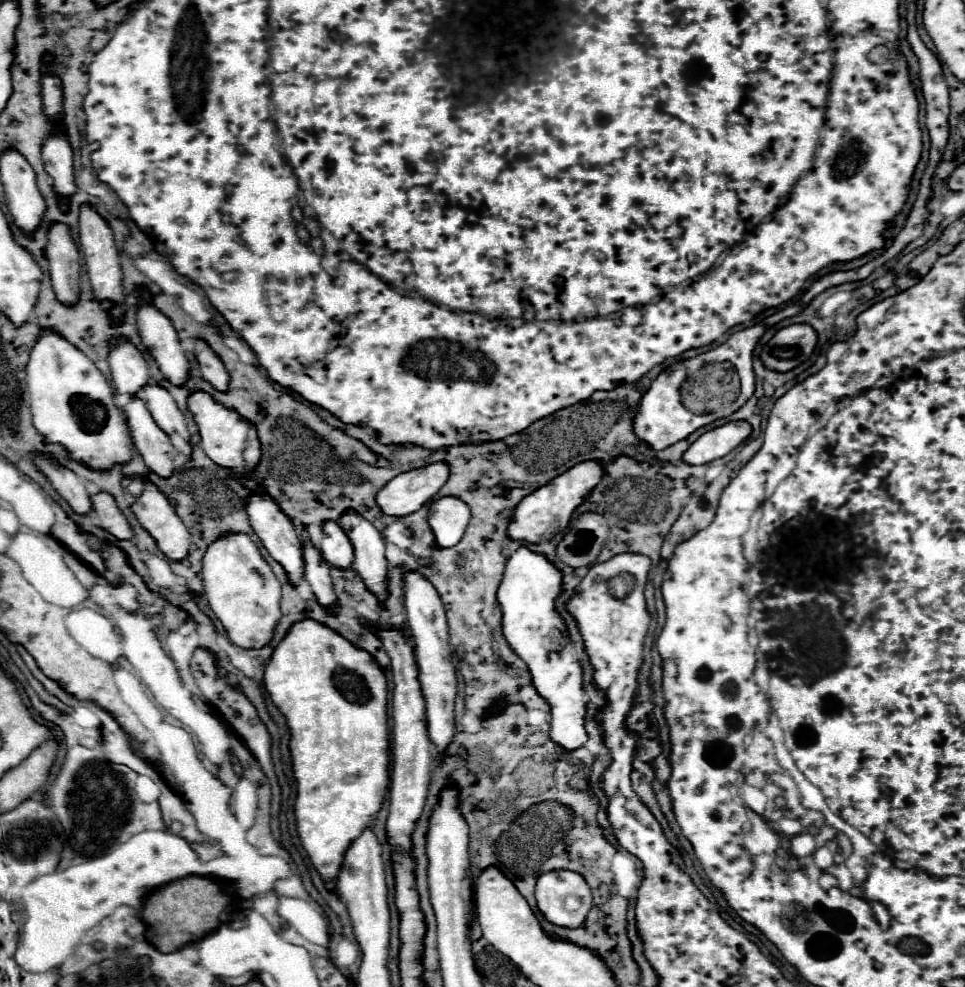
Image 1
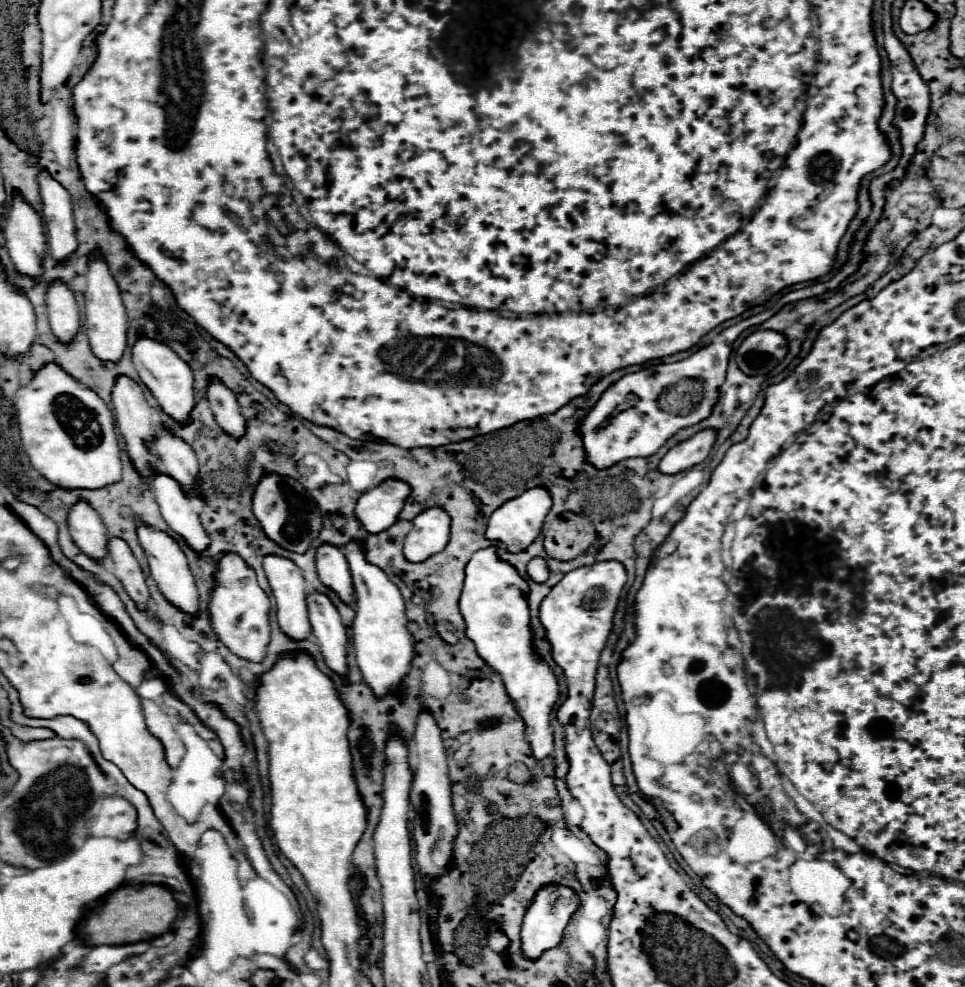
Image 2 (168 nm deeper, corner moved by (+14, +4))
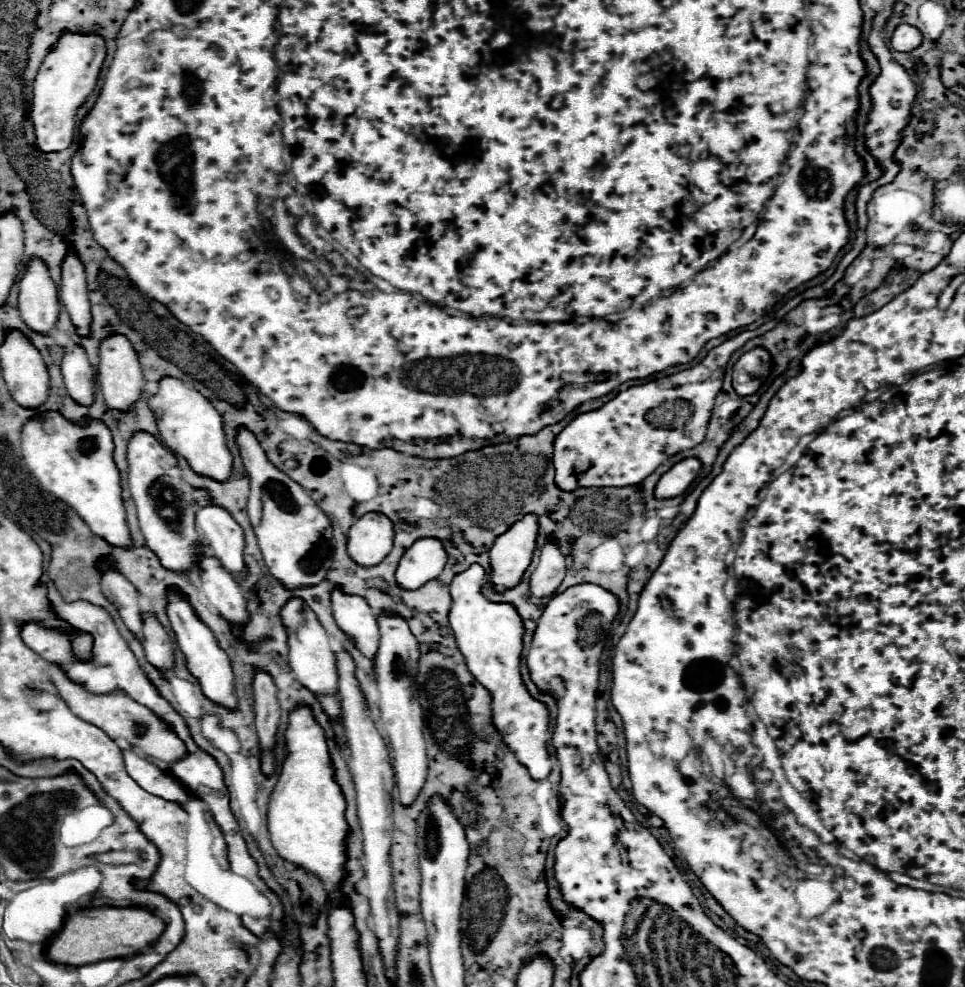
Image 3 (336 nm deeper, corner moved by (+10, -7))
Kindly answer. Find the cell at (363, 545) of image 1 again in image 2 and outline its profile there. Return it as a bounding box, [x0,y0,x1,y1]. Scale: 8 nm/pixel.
[343,539,413,695]

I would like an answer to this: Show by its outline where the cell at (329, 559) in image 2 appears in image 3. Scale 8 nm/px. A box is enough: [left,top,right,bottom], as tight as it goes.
[331,590,379,662]

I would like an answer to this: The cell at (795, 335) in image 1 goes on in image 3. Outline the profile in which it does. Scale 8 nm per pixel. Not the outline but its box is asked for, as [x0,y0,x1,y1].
[731,348,773,396]

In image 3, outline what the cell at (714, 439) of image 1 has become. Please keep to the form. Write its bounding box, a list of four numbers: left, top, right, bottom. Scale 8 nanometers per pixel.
[655,458,701,500]

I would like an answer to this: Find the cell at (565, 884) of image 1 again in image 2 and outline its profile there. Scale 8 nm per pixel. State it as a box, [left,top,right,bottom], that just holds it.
[521,883,579,959]

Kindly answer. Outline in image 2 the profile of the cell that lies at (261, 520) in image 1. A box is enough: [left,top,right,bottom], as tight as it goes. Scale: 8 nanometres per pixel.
[263,555,311,639]

